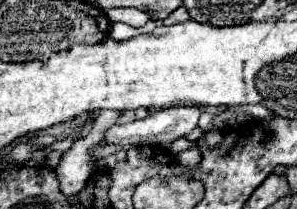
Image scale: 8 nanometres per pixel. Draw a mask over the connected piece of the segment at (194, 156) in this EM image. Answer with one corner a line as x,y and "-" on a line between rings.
194,145
194,147
186,149
186,151
182,151
176,159
178,159
178,163
182,163
184,167
194,167
194,165
198,165
198,161
200,161
200,149

